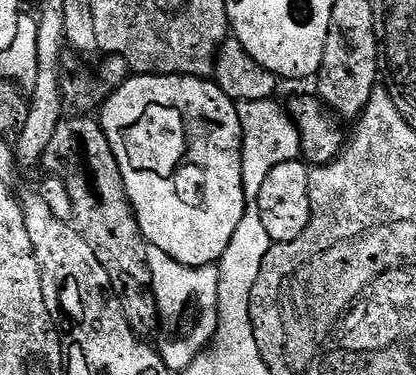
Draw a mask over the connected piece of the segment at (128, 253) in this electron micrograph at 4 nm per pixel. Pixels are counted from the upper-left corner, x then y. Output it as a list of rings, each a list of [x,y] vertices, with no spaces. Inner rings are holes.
[[[93,117],[62,119],[47,146],[43,169],[46,174],[58,177],[71,195],[73,219],[71,224],[83,235],[87,247],[95,251],[95,259],[103,263],[103,271],[111,279],[111,287],[117,292],[123,315],[138,337],[149,339],[159,325],[157,300],[153,294],[153,276],[149,266],[149,242],[145,240],[133,213],[133,204],[123,183],[119,163],[107,143],[107,135],[101,130],[101,122]]]

